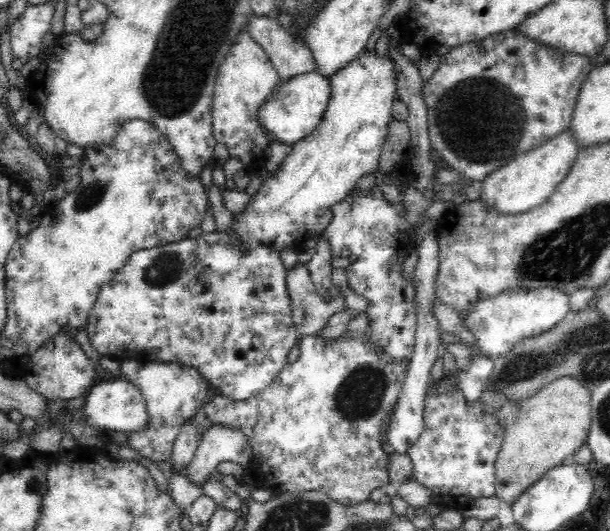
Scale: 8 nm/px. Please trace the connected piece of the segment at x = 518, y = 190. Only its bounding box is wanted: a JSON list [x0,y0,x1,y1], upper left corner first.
[481,130,581,215]

